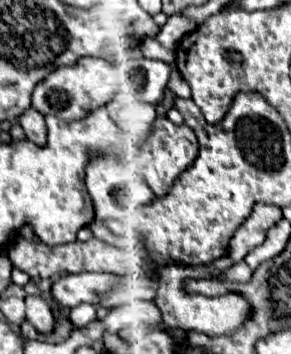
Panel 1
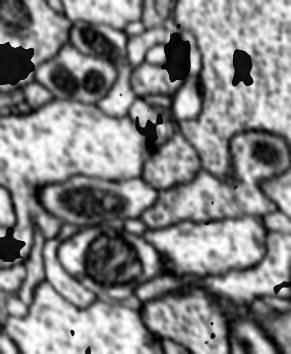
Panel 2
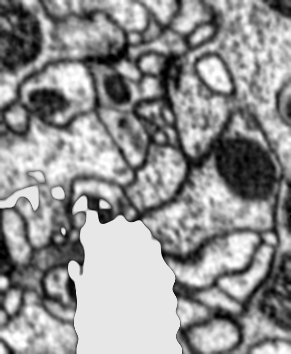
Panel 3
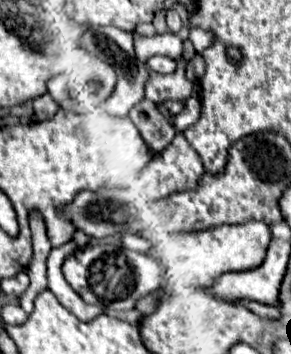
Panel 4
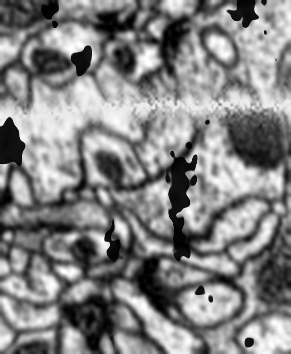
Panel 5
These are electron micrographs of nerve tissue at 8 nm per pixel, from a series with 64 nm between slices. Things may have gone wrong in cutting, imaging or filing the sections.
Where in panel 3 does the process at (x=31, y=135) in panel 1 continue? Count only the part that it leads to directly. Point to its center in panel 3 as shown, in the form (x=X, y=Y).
(x=17, y=118)

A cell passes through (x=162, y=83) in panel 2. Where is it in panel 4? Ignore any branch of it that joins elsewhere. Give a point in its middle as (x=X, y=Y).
(x=163, y=87)

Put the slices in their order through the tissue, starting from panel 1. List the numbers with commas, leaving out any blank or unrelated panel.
1, 5, 3, 4, 2

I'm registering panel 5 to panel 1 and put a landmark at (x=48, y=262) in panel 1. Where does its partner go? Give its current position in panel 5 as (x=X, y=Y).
(x=36, y=221)

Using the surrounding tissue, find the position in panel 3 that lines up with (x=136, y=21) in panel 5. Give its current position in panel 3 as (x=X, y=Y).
(x=132, y=57)

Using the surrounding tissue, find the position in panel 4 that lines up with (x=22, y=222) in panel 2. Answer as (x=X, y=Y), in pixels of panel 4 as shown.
(x=26, y=231)

